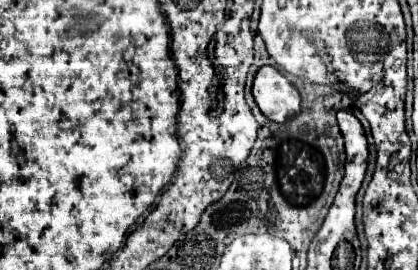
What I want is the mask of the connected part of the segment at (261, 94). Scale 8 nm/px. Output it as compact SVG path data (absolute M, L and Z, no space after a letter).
M261 67L253 81L253 97L261 113L271 121L285 123L299 113L299 91L275 67Z

